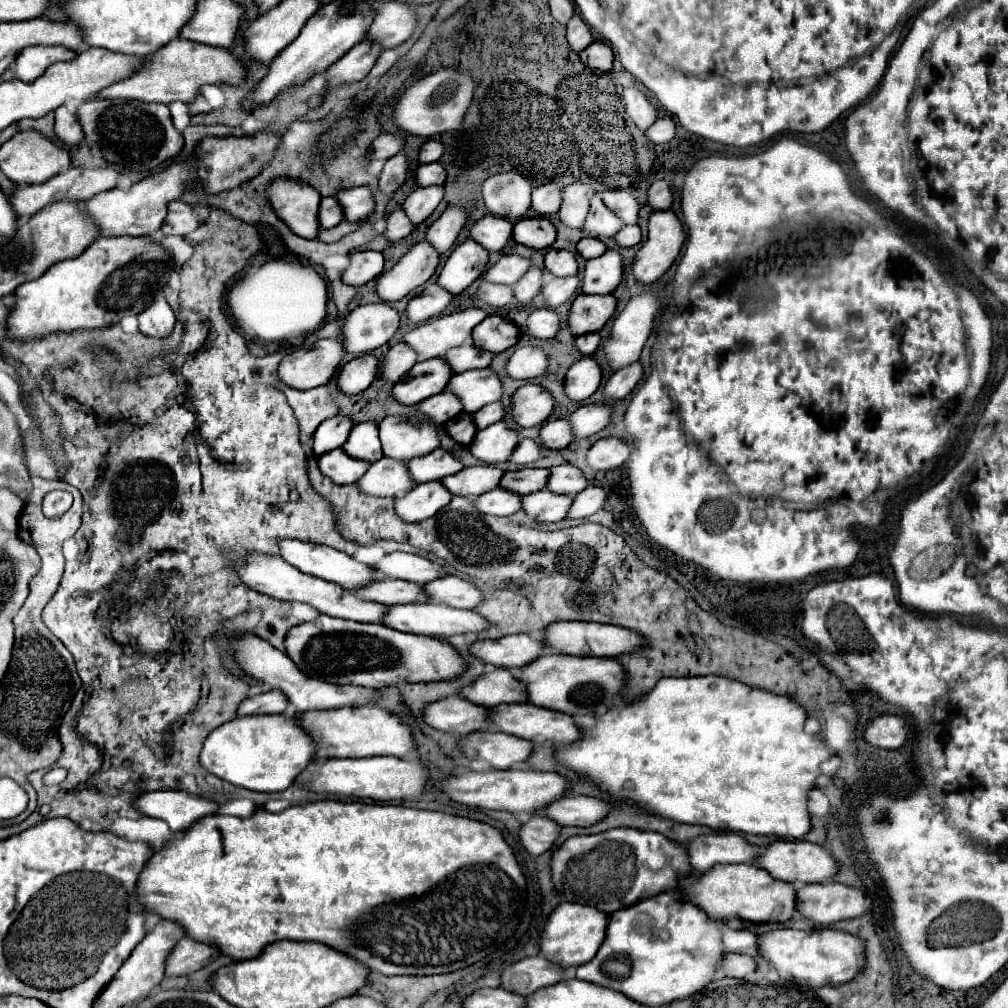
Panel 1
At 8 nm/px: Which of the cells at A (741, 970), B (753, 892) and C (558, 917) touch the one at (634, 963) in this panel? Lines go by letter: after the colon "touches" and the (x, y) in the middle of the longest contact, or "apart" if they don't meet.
A: touches (721, 964)
B: touches (698, 906)
C: touches (600, 945)

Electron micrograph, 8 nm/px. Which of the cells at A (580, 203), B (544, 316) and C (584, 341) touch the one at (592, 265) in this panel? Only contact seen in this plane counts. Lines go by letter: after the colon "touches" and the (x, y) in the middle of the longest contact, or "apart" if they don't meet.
A: apart
B: apart
C: apart

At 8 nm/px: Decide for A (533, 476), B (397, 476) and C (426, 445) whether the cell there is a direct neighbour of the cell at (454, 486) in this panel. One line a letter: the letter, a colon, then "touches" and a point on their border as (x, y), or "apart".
A: touches (501, 478)
B: apart
C: apart

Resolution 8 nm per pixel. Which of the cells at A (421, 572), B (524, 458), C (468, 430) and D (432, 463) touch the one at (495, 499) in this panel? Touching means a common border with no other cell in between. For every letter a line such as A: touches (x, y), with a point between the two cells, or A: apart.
A: apart
B: apart
C: apart
D: apart

